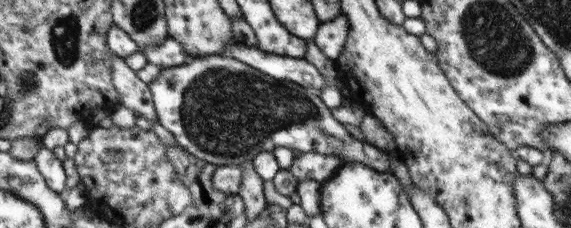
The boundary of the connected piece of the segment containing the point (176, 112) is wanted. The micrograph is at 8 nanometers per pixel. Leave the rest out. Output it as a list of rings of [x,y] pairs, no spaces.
[[[215,55],[215,56],[206,56],[206,57],[197,57],[190,60],[187,64],[179,65],[172,68],[163,68],[159,73],[159,76],[149,83],[149,90],[152,94],[153,104],[156,110],[157,121],[165,127],[176,139],[177,145],[183,147],[185,151],[194,155],[198,159],[203,159],[207,161],[210,166],[240,166],[241,163],[245,161],[251,161],[254,159],[255,155],[258,155],[261,151],[269,151],[272,152],[273,149],[277,147],[285,147],[288,149],[293,149],[296,152],[316,152],[326,155],[336,155],[336,157],[340,158],[342,163],[346,162],[358,162],[372,169],[375,169],[379,172],[388,172],[391,171],[391,161],[389,161],[389,157],[386,152],[378,149],[376,146],[366,142],[364,139],[360,137],[354,138],[344,128],[344,126],[335,120],[332,116],[332,112],[330,112],[330,108],[328,108],[322,100],[320,100],[320,94],[317,89],[314,88],[305,88],[304,86],[298,85],[296,83],[292,83],[288,80],[274,79],[265,73],[262,73],[260,70],[254,69],[249,65],[246,65],[244,62],[238,61],[236,58],[231,58],[224,55]]]

